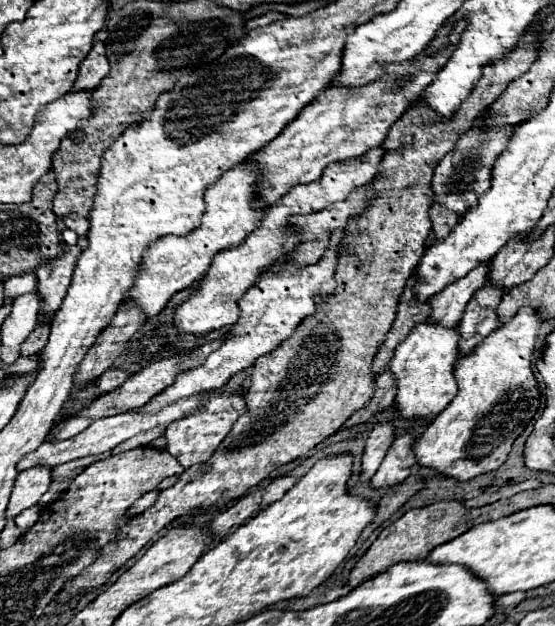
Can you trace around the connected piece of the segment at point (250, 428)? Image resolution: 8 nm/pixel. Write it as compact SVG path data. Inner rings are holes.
M522 33L520 43L516 49L506 53L502 61L496 61L496 65L490 65L484 69L482 79L476 83L470 97L460 105L460 109L454 113L450 121L440 119L434 111L428 107L416 107L408 109L398 123L392 125L388 133L388 141L400 141L398 147L386 153L382 159L380 169L384 171L384 177L378 179L374 185L380 191L380 197L366 209L366 213L346 227L346 237L342 241L342 249L338 251L338 267L336 267L336 291L328 297L316 297L316 313L306 317L302 325L294 331L294 335L286 341L282 341L274 351L268 355L262 355L254 367L252 367L252 387L246 393L248 413L244 413L232 427L232 431L226 435L222 445L216 449L214 457L206 461L204 465L194 465L186 469L176 485L162 491L156 503L146 509L142 515L130 519L130 523L122 525L118 529L116 541L110 541L106 547L100 549L98 557L92 565L82 569L76 577L64 583L64 589L56 595L58 603L68 603L72 597L94 591L108 583L110 575L126 565L128 559L132 559L142 547L146 547L158 531L168 527L172 521L184 515L192 515L206 507L224 507L234 499L244 497L252 487L260 485L262 481L270 479L272 471L278 467L296 461L300 457L306 457L310 449L314 449L318 443L322 443L326 437L334 435L358 409L364 409L374 393L374 375L372 375L372 361L378 355L380 343L386 339L386 333L396 317L396 295L400 289L404 289L406 279L412 275L416 263L420 261L420 255L424 253L424 243L430 233L432 221L430 221L430 205L432 205L432 175L434 167L440 163L440 159L450 153L462 133L470 129L474 123L474 117L478 113L486 111L508 87L510 81L514 81L518 75L526 73L536 57L536 35L534 33ZM362 321L370 321L370 325L362 325Z

